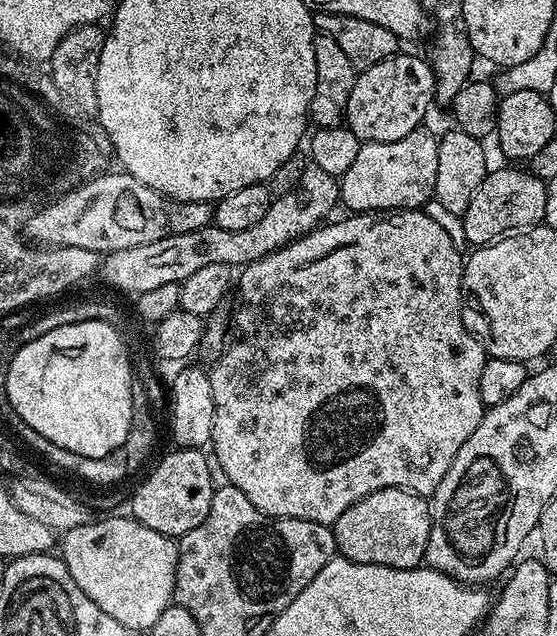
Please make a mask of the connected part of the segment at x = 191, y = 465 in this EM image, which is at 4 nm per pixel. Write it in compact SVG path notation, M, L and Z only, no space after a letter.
M195 447L172 449L133 493L130 515L158 533L179 537L194 529L194 525L202 525L206 513L210 513L213 490L204 451Z

